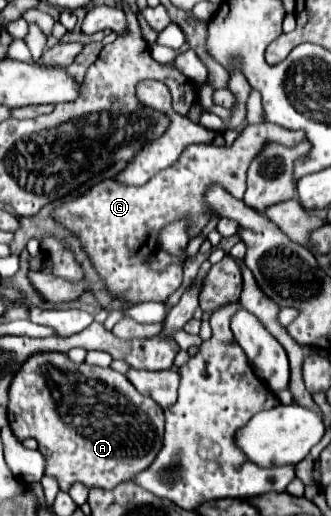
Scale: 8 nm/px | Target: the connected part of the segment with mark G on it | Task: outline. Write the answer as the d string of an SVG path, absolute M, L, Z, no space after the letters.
M271 122L249 124L235 140L233 146L217 148L213 144L189 144L179 160L169 168L155 174L143 186L125 186L115 180L103 180L81 196L75 196L67 202L61 202L51 218L61 222L69 232L73 232L81 240L81 248L89 256L95 272L103 278L109 294L115 300L123 302L123 310L145 302L165 302L169 294L173 294L183 280L183 266L169 264L165 270L157 272L149 268L149 260L159 250L159 230L175 220L187 222L187 234L197 236L203 226L209 222L205 192L211 184L219 184L235 198L243 198L245 194L245 176L249 168L249 160L257 156L263 144L275 140L285 146L293 146L305 138L303 132L291 132Z

